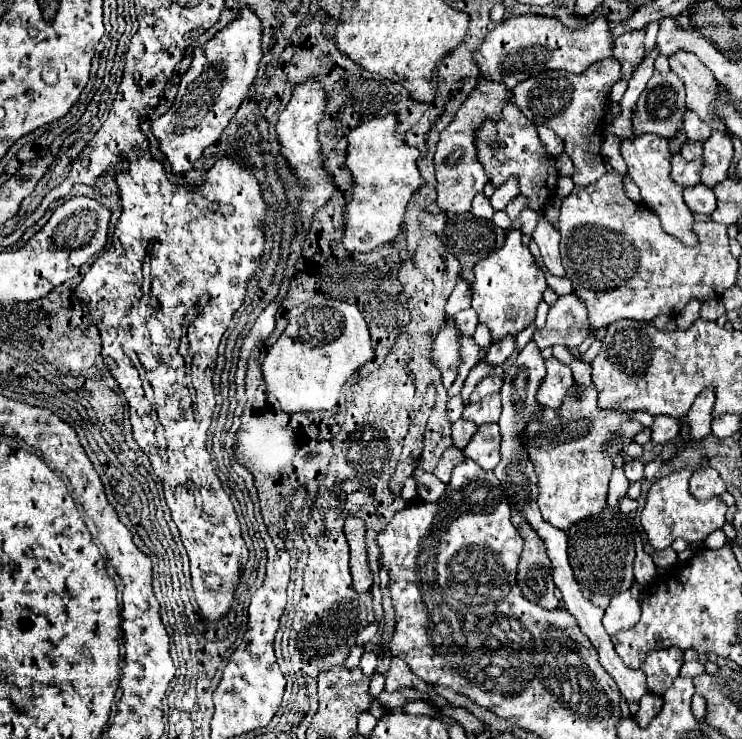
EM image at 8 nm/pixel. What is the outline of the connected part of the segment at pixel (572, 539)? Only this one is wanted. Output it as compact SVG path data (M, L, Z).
M606 504L600 514L592 516L592 518L582 518L580 522L576 522L568 528L568 554L570 554L570 566L574 570L576 580L582 586L584 598L588 598L594 606L606 608L610 604L612 596L628 590L634 582L632 564L634 564L636 552L634 552L634 522L632 522L632 518Z

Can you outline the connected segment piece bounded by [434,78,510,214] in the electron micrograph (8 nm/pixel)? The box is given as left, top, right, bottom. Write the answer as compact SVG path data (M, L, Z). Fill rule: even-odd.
M480 78L478 86L472 90L468 100L460 106L460 110L456 112L452 122L442 130L438 148L436 148L436 156L434 156L434 170L436 170L436 180L438 180L436 204L444 212L456 212L456 214L470 212L472 198L484 190L488 176L484 172L484 166L480 166L480 162L476 158L474 136L486 118L494 118L494 120L500 118L500 110L504 106L504 102L508 102L508 100L510 100L510 92L504 84L488 82L488 80Z

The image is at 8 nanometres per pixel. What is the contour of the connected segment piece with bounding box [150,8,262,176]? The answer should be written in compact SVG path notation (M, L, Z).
M244 8L238 20L230 22L216 34L216 38L194 50L192 66L180 80L172 108L150 124L152 134L156 134L160 152L172 164L174 176L182 176L192 168L202 152L220 138L222 130L240 108L256 78L258 62L262 58L260 38L260 20L250 8Z

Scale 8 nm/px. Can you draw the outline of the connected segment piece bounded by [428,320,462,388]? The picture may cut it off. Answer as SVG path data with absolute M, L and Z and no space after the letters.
M452 320L448 326L444 326L440 330L440 334L436 336L436 340L434 340L432 348L430 348L430 354L428 354L430 362L442 374L444 388L450 388L452 382L456 380L456 366L460 364L460 360L458 360L458 348L460 348L458 342L460 342L460 336L462 334L456 330L456 324Z

